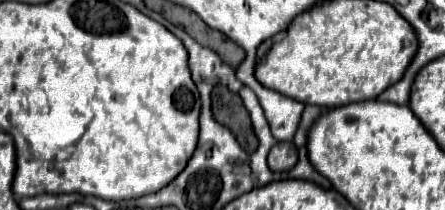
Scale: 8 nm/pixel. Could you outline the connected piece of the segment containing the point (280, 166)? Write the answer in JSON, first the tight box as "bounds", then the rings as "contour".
{"bounds":[267,143,297,171],"contour":[[[277,143],[267,157],[271,171],[287,171],[297,163],[297,149],[293,143]]]}

